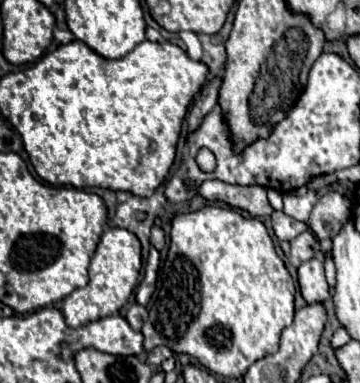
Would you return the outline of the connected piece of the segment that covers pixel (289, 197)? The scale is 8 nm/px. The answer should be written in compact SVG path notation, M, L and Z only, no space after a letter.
M308 190L304 196L294 196L294 194L286 194L284 196L284 212L300 222L308 220L308 214L312 212L314 204L316 204L318 196L314 190Z

